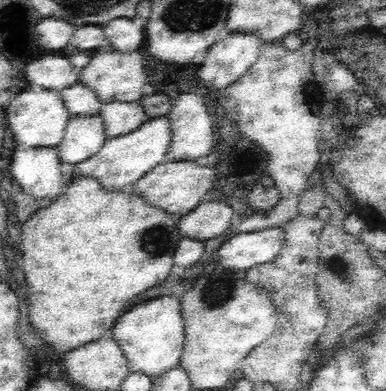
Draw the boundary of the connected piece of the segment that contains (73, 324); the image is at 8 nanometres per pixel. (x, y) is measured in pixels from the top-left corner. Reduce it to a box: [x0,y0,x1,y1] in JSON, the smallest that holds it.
[18,177,180,354]

